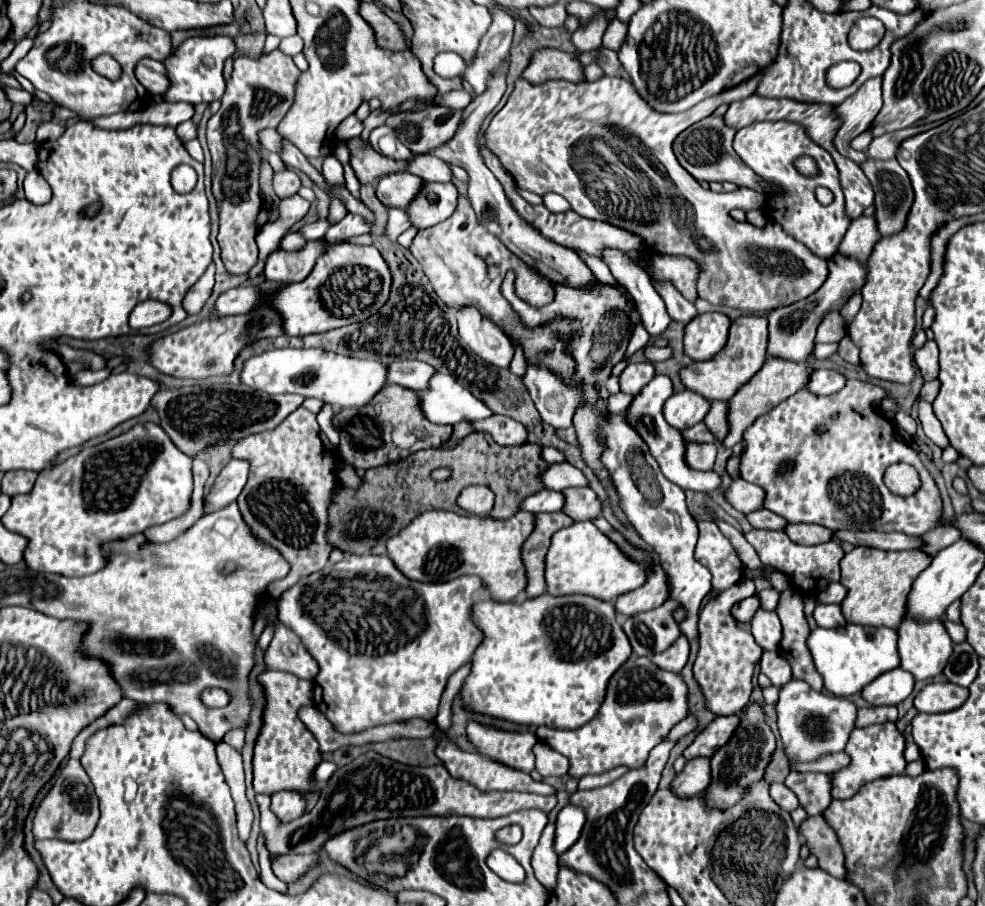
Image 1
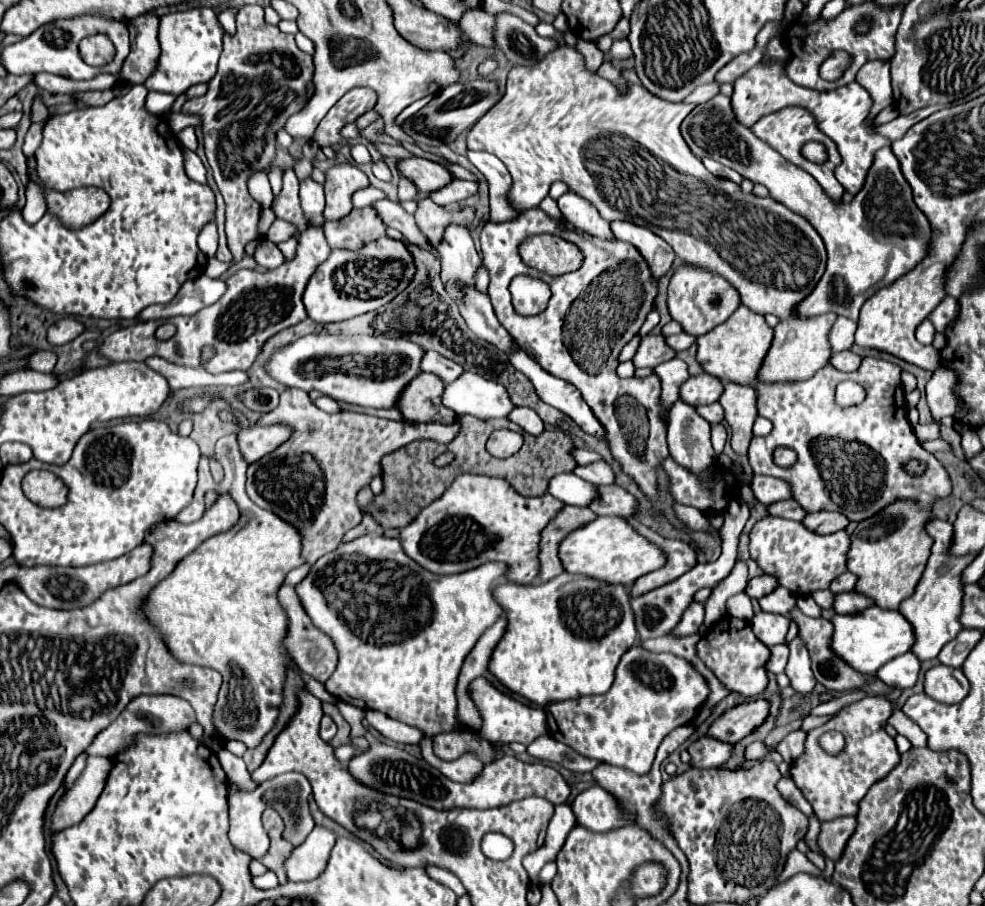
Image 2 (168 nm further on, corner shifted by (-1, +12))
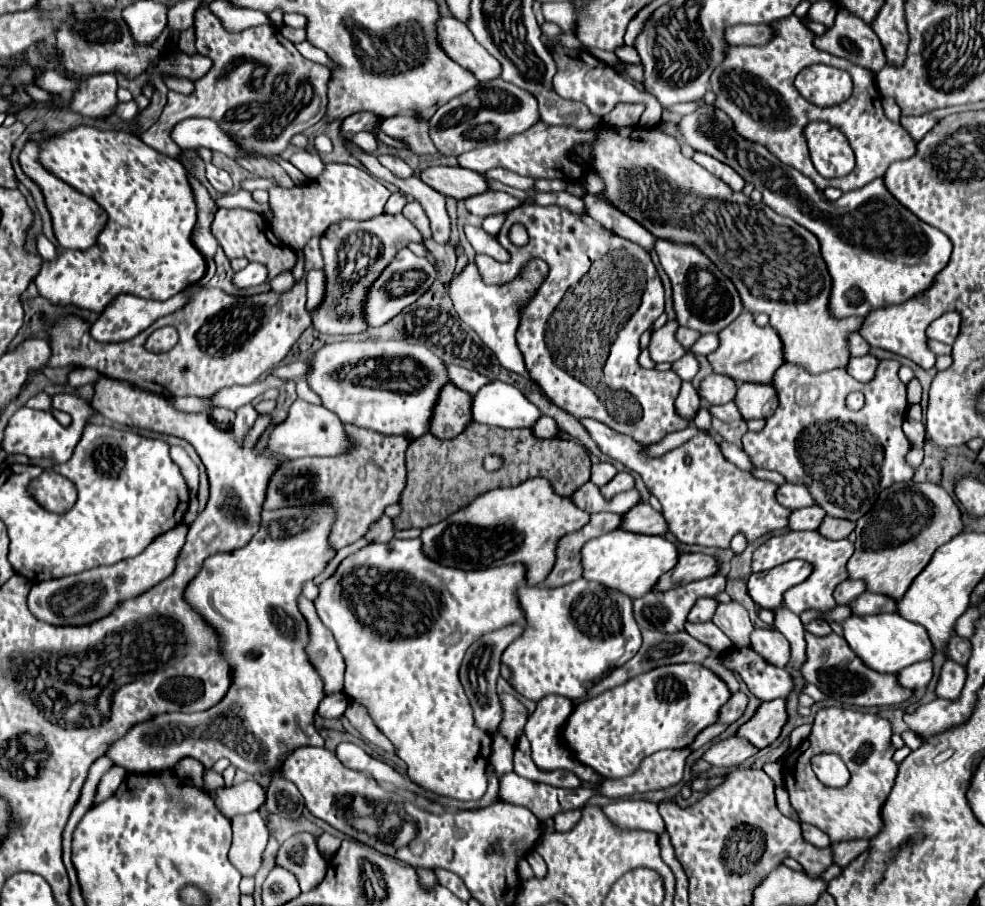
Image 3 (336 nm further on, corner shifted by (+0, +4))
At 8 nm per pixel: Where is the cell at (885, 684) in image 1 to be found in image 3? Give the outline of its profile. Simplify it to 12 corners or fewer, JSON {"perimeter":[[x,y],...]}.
{"perimeter":[[931,660],[897,672],[907,690],[925,688],[931,680]]}

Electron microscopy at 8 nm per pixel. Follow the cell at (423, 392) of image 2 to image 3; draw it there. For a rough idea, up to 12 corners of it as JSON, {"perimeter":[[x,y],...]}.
{"perimeter":[[441,388],[429,432],[455,438],[471,422],[471,394]]}

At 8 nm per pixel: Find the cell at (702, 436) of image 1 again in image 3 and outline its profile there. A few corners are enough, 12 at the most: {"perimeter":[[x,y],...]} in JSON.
{"perimeter":[[733,402],[711,406],[709,414],[721,422],[741,420]]}

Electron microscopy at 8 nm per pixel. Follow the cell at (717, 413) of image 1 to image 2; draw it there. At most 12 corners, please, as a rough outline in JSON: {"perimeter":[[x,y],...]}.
{"perimeter":[[726,382],[720,404],[731,446],[746,456],[758,416],[754,386]]}

